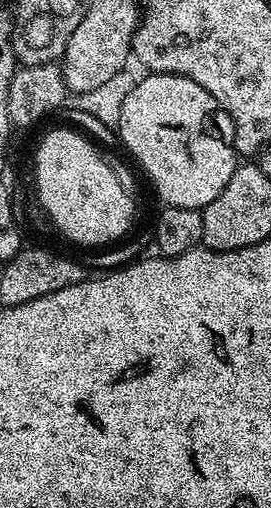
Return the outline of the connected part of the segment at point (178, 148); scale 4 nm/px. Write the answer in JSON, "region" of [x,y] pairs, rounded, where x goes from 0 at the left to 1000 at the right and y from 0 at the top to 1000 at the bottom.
{"region":[[[557,144],[465,189],[435,262],[506,321],[546,339],[609,406],[749,413],[849,360],[849,344],[863,344],[878,323],[867,291],[753,270],[768,236],[801,215],[797,197],[760,177],[649,144]]]}

